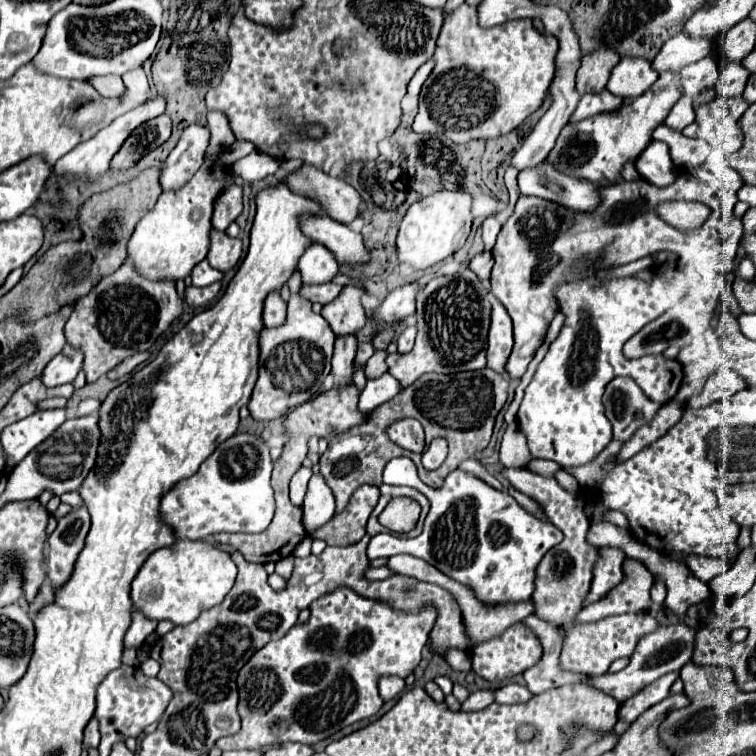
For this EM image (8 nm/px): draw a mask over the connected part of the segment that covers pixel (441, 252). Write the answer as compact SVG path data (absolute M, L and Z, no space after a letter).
M441 190L419 202L415 202L401 222L397 236L397 256L403 264L411 264L415 270L429 268L451 254L455 254L471 232L471 194L465 190Z

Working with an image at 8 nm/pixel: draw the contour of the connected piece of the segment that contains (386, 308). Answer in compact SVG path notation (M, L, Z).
M405 284L401 288L395 288L383 304L375 310L373 320L377 326L389 324L389 322L399 322L405 320L407 316L415 314L415 296L419 292L417 284Z

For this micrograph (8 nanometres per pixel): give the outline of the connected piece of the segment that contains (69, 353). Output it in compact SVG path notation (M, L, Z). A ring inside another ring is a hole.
M65 344L65 348L45 366L45 370L41 374L43 384L45 386L59 386L59 384L73 382L81 370L83 358L85 356L83 356L81 348Z

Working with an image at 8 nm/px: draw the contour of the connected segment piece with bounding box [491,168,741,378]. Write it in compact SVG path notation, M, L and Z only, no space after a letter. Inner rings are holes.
M701 168L691 172L687 170L665 188L653 186L647 180L621 182L601 188L601 204L589 214L575 214L543 198L521 196L515 204L511 218L503 224L497 236L497 244L493 250L495 266L491 274L493 296L505 306L513 320L515 346L507 362L509 378L521 378L529 362L533 360L537 348L543 344L547 326L557 312L557 302L553 294L555 286L557 282L563 282L573 274L569 266L573 264L573 260L577 262L583 256L589 256L597 260L601 268L605 268L605 264L609 268L639 260L649 254L673 252L701 258L707 256L707 260L721 260L721 264L727 258L727 266L735 274L737 264L733 260L737 256L741 232L735 232L733 248L729 246L731 242L723 240L717 232L717 224L723 218L723 204L719 200L721 196L723 192L715 184L715 180L711 184L709 172ZM663 200L697 200L709 206L711 214L697 230L681 232L657 218L655 206Z

